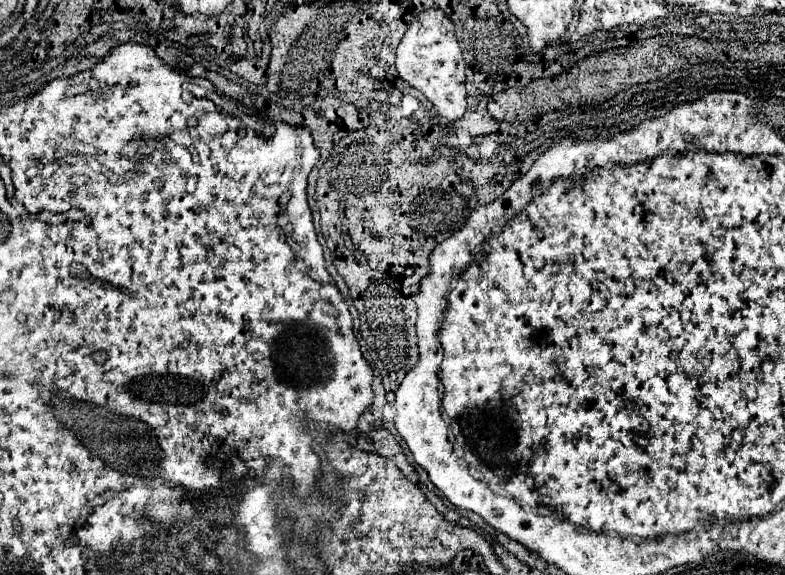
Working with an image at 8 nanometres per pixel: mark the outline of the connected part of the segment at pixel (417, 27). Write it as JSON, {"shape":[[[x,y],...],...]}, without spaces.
{"shape":[[[425,10],[409,24],[409,30],[397,46],[395,66],[397,74],[407,84],[425,94],[437,116],[453,122],[465,114],[465,62],[453,32],[453,22],[445,16],[443,10]]]}

